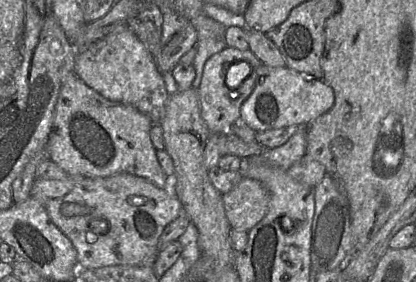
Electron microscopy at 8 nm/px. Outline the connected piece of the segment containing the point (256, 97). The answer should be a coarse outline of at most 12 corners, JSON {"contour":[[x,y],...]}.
{"contour":[[262,64],[240,121],[255,132],[306,127],[334,90]]}

